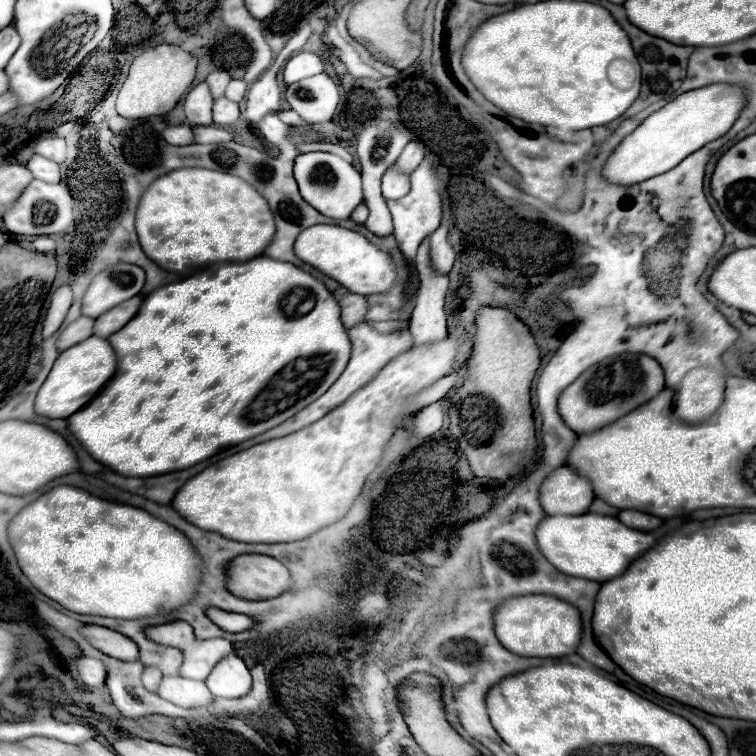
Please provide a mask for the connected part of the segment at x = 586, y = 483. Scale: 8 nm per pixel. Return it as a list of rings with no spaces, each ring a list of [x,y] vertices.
[[[562,466],[556,468],[544,482],[540,488],[540,504],[546,510],[546,514],[586,514],[590,504],[594,502],[594,488],[590,484],[590,480],[586,480],[586,476],[580,476],[578,472],[574,472],[574,468],[570,466]]]

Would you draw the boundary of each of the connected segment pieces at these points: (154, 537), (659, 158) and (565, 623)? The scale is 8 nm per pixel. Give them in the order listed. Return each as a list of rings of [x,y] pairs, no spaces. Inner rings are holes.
[[[56,486],[48,490],[14,516],[8,526],[8,538],[28,580],[42,594],[76,614],[136,620],[182,608],[198,592],[198,568],[202,568],[202,560],[198,560],[198,552],[190,548],[190,540],[182,532],[142,508],[100,500],[82,488]]]
[[[708,84],[680,94],[658,112],[650,114],[630,136],[626,136],[608,158],[602,174],[616,184],[636,184],[668,172],[680,160],[724,136],[738,120],[742,106],[746,106],[746,92],[736,84]]]
[[[518,596],[504,600],[494,614],[494,632],[506,648],[518,656],[562,658],[578,650],[582,640],[580,610],[554,596]]]

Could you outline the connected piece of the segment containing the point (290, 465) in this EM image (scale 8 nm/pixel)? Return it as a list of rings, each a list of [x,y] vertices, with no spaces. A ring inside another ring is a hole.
[[[446,336],[442,344],[422,344],[422,348],[412,346],[408,352],[398,354],[396,360],[390,360],[390,364],[386,364],[386,368],[382,368],[382,372],[378,372],[370,384],[364,384],[354,392],[354,396],[350,396],[350,400],[330,410],[326,416],[322,416],[322,420],[316,420],[294,434],[256,444],[216,464],[210,464],[178,490],[172,506],[192,524],[238,542],[294,542],[342,520],[352,508],[354,500],[360,496],[366,478],[382,460],[386,444],[400,428],[404,416],[408,416],[410,396],[454,372],[458,346],[460,340],[454,336]]]

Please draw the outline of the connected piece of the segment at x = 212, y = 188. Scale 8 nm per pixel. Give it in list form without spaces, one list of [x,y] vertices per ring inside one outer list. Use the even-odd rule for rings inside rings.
[[[182,168],[156,178],[142,194],[136,232],[150,260],[168,272],[188,276],[206,264],[246,262],[264,254],[276,224],[266,198],[246,180],[206,168]]]

